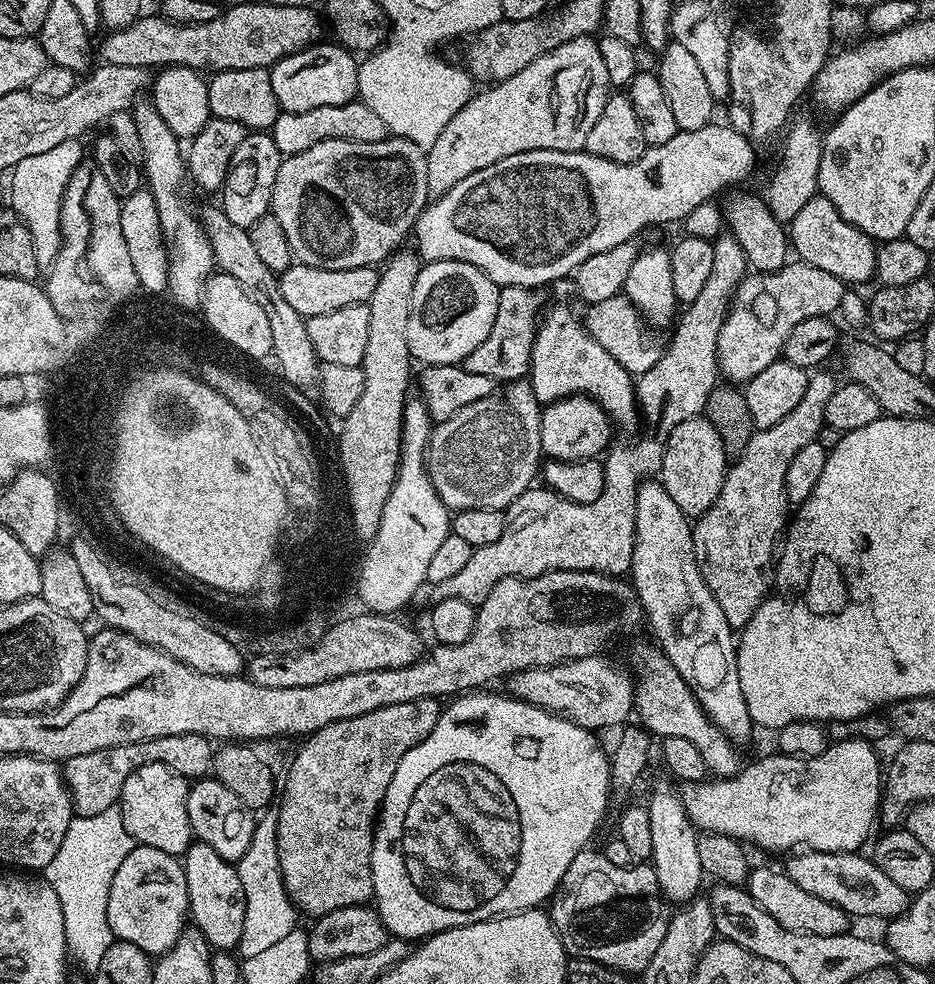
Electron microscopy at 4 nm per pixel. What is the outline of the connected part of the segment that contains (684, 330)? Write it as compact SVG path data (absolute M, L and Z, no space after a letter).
M717 236L712 249L714 263L710 275L702 285L702 294L698 294L698 298L694 298L694 302L690 302L679 313L676 333L663 349L660 361L650 366L650 370L646 370L646 374L635 381L636 399L642 409L642 420L660 434L678 426L678 422L686 422L703 413L706 398L710 390L716 388L720 376L718 334L722 330L722 322L728 317L728 309L732 307L732 299L736 296L738 286L750 272L746 254L742 246L738 246L735 236Z

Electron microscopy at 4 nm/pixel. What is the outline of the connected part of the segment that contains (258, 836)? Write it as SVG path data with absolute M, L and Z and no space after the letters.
M277 807L265 809L255 821L250 846L246 848L242 858L235 863L246 901L246 919L243 923L242 936L236 947L237 953L242 958L253 957L267 950L298 926L298 920L296 920L298 910L289 898L288 891L285 890L285 884L281 878L281 866L278 862Z

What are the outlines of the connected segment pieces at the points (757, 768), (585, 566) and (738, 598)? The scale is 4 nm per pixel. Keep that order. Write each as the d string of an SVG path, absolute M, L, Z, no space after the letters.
M838 740L829 743L820 756L764 756L753 764L745 763L729 778L684 784L684 809L688 820L700 832L717 832L748 846L757 844L768 852L860 852L872 832L872 823L877 823L882 803L882 764L880 768L872 748L875 747L866 740Z
M644 436L637 444L613 443L603 457L604 489L592 504L575 504L563 500L556 492L546 486L533 486L524 491L512 503L511 515L506 530L502 530L502 538L498 542L490 542L490 546L482 546L473 551L466 567L454 574L447 582L435 585L434 592L439 599L462 598L462 602L480 605L502 582L502 578L511 576L540 576L543 572L603 572L606 576L623 577L632 567L634 554L634 518L636 517L636 495L640 489L642 478L648 478L659 469L662 455L662 444L652 436Z
M816 370L808 377L806 394L802 394L802 402L782 418L782 422L774 422L774 426L753 431L746 450L729 467L722 490L710 510L706 510L695 521L692 537L696 543L696 561L700 573L704 575L706 586L710 586L710 594L714 594L716 601L722 606L726 614L726 622L730 622L733 630L743 630L754 618L758 606L770 592L770 569L774 564L774 557L778 552L778 545L782 540L782 533L790 520L790 505L786 498L786 470L794 454L802 450L802 446L813 443L825 427L824 411L830 398L836 393L838 380L835 380L828 370Z

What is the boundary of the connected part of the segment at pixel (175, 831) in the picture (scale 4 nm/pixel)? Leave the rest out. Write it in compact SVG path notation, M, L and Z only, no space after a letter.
M165 764L138 766L138 770L134 770L130 778L126 778L118 807L126 830L137 845L162 850L177 858L183 857L194 842L190 814L186 814L189 787L189 781L185 777L170 770L170 766Z

